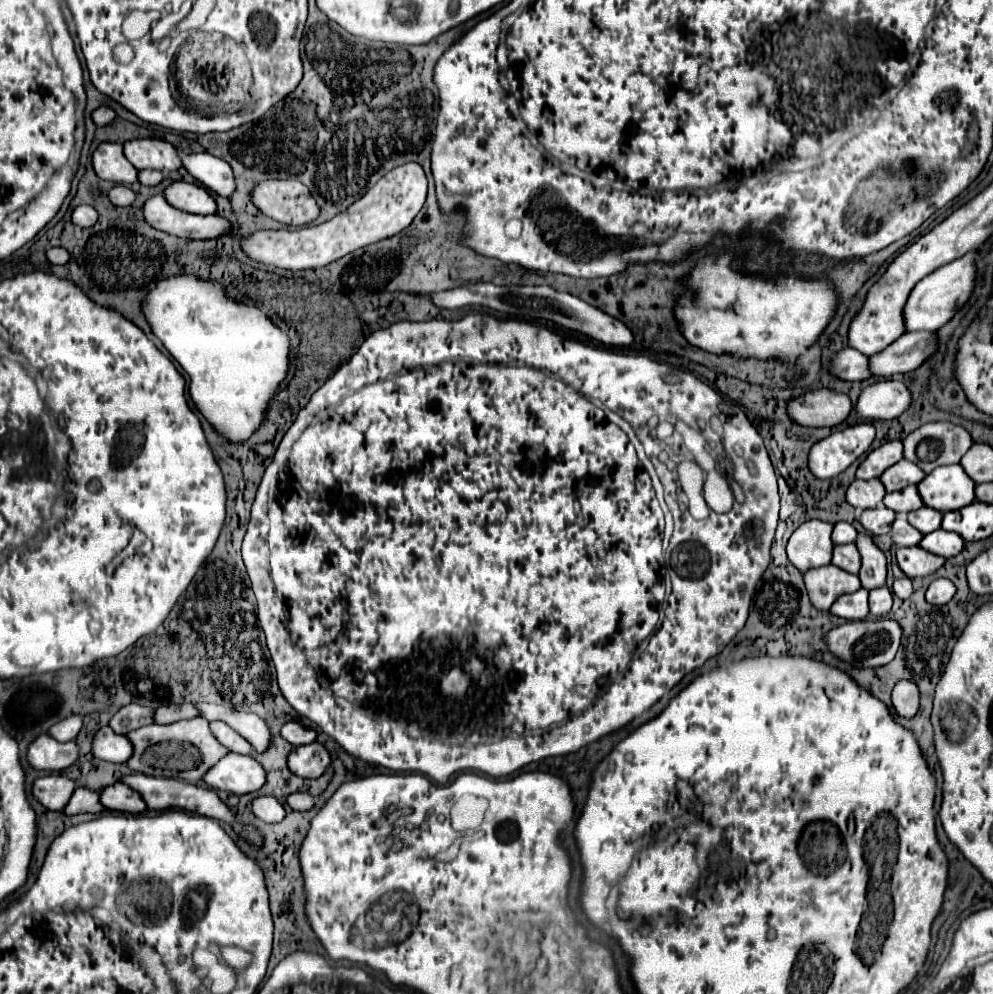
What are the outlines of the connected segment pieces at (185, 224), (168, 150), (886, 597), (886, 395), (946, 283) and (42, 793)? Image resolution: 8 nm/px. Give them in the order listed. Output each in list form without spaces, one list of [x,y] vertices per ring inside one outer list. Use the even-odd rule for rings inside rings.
[[[161,194],[151,196],[145,202],[143,216],[153,228],[189,240],[213,240],[231,234],[233,230],[233,224],[227,218],[219,214],[201,216],[177,210]]]
[[[139,138],[139,140],[129,140],[123,144],[127,160],[137,168],[153,168],[153,170],[179,170],[181,168],[181,158],[177,154],[177,148],[161,138]]]
[[[887,586],[869,590],[869,612],[873,618],[881,618],[881,616],[889,614],[891,604],[893,604],[893,594]]]
[[[881,380],[861,390],[857,412],[871,420],[899,418],[911,406],[911,392],[903,382]]]
[[[969,252],[941,268],[937,268],[935,272],[931,272],[929,276],[925,276],[911,292],[907,304],[905,304],[905,326],[907,332],[913,330],[939,330],[941,326],[945,326],[955,312],[965,306],[969,302],[969,298],[973,296],[975,290],[975,282],[977,282],[977,264],[975,264],[977,252]]]
[[[45,776],[35,780],[33,784],[33,796],[49,810],[63,810],[73,796],[75,782],[67,776]]]

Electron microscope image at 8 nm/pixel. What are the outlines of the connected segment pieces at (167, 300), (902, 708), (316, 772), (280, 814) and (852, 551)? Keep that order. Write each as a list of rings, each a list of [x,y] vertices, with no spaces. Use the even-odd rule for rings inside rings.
[[[177,274],[157,282],[141,304],[141,312],[151,326],[151,332],[163,342],[167,352],[181,364],[191,378],[191,400],[205,420],[223,436],[229,444],[247,442],[265,420],[271,400],[277,396],[283,380],[289,372],[289,338],[265,312],[245,302],[237,302],[227,296],[227,288],[213,280],[201,280],[195,274]]]
[[[899,680],[893,688],[893,708],[903,718],[913,718],[919,710],[919,688],[913,680]]]
[[[319,742],[297,746],[289,754],[289,768],[301,778],[319,778],[323,776],[329,764],[331,764],[331,756]]]
[[[259,796],[253,800],[253,814],[263,822],[281,822],[285,818],[285,808],[279,804],[279,800],[271,796]]]
[[[855,544],[835,546],[833,548],[833,560],[831,562],[835,566],[851,572],[851,574],[857,574],[859,572],[859,566],[861,566],[861,558],[859,558],[859,552],[857,552]]]

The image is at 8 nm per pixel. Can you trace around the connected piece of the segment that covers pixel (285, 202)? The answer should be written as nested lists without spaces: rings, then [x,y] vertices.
[[[299,180],[261,182],[253,190],[253,202],[263,214],[289,226],[305,226],[319,216],[315,198]]]

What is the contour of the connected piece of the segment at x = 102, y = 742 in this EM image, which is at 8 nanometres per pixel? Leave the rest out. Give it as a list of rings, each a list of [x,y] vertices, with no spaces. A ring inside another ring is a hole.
[[[105,726],[93,740],[93,754],[99,760],[125,764],[133,756],[133,744],[125,734],[117,734],[109,726]]]

